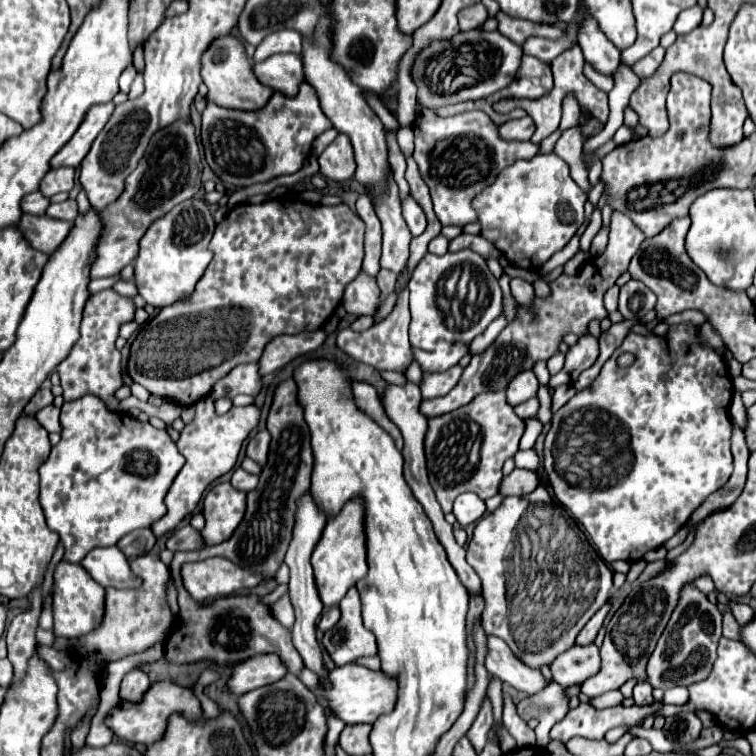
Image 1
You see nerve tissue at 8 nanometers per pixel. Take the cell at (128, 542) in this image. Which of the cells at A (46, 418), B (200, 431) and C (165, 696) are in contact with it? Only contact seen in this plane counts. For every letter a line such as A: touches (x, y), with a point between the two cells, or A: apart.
A: apart
B: touches (153, 532)
C: apart

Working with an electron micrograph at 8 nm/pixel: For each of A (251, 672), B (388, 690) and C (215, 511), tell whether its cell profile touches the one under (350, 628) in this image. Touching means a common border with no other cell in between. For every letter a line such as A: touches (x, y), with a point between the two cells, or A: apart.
A: apart
B: touches (346, 664)
C: apart

